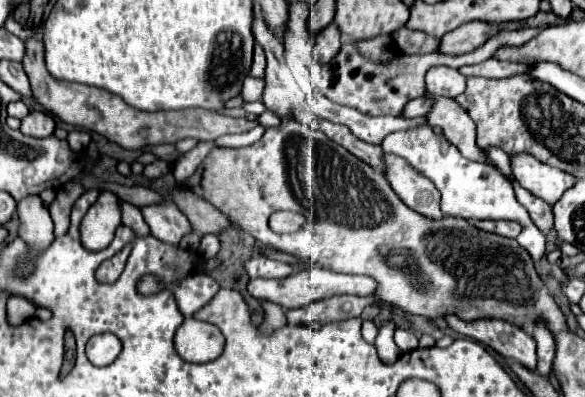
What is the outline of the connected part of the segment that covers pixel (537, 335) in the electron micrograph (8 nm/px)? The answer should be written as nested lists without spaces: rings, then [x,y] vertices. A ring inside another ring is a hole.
[[[541,323],[541,325],[533,325],[533,339],[537,341],[537,371],[541,371],[541,375],[549,377],[553,353],[555,353],[553,337],[547,331],[547,327]]]

